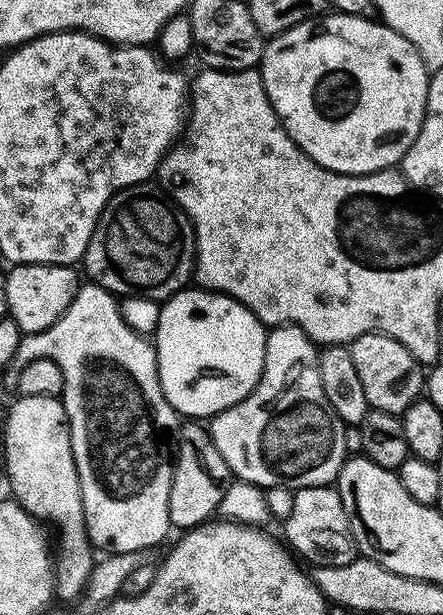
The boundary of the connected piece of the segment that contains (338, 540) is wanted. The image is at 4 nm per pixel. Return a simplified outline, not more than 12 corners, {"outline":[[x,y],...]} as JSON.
{"outline":[[337,488],[295,492],[284,541],[315,566],[356,557]]}

